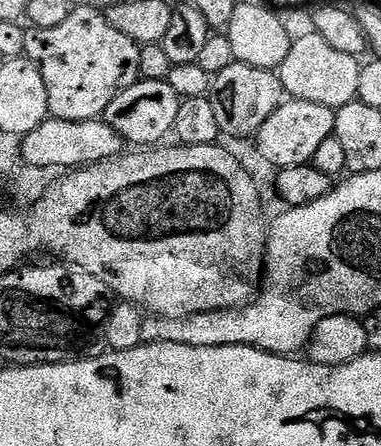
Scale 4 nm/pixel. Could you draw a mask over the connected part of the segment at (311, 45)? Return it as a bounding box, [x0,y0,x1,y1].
[279,32,362,111]

